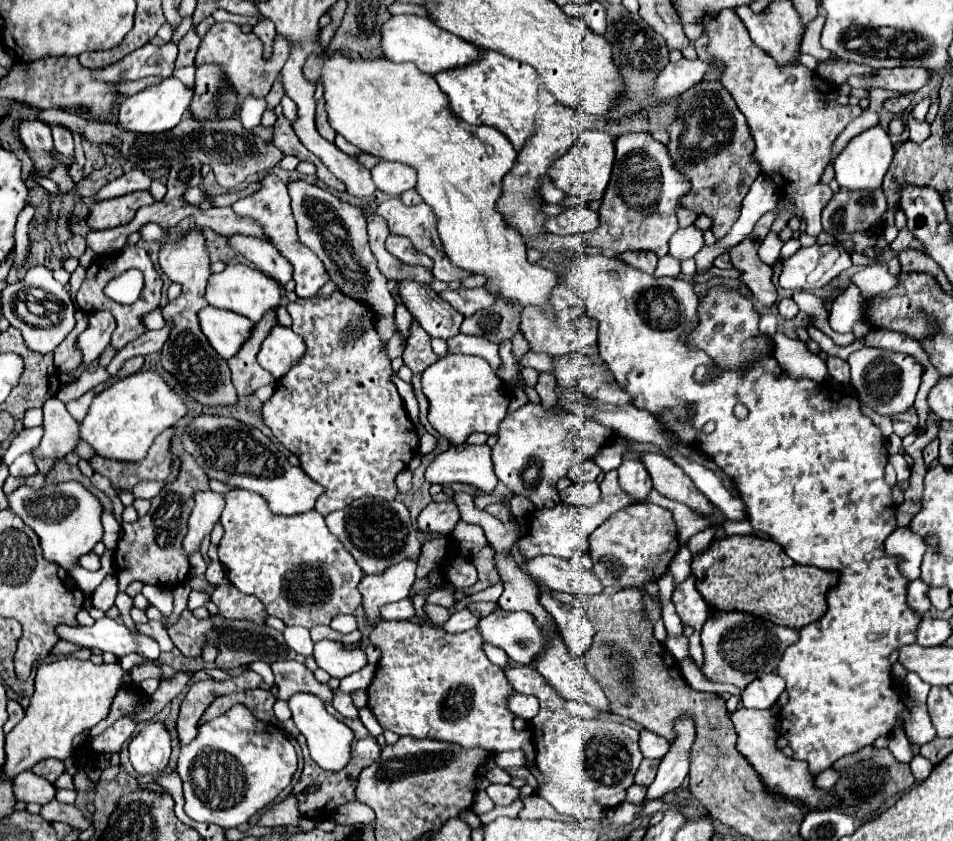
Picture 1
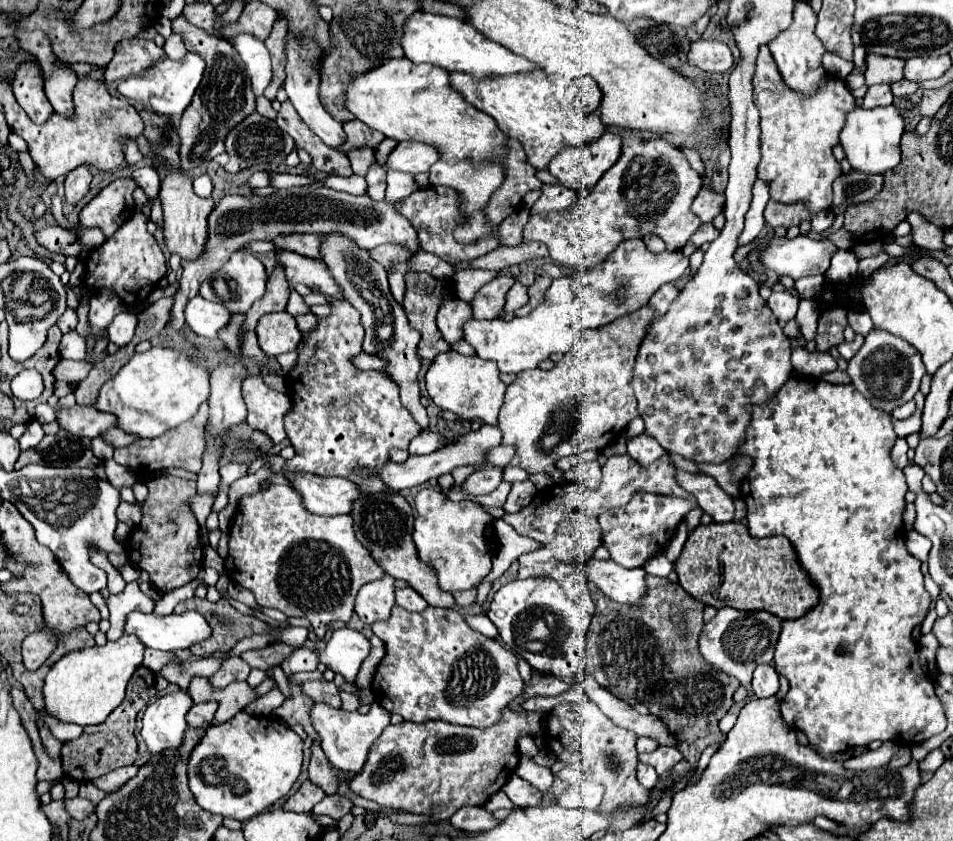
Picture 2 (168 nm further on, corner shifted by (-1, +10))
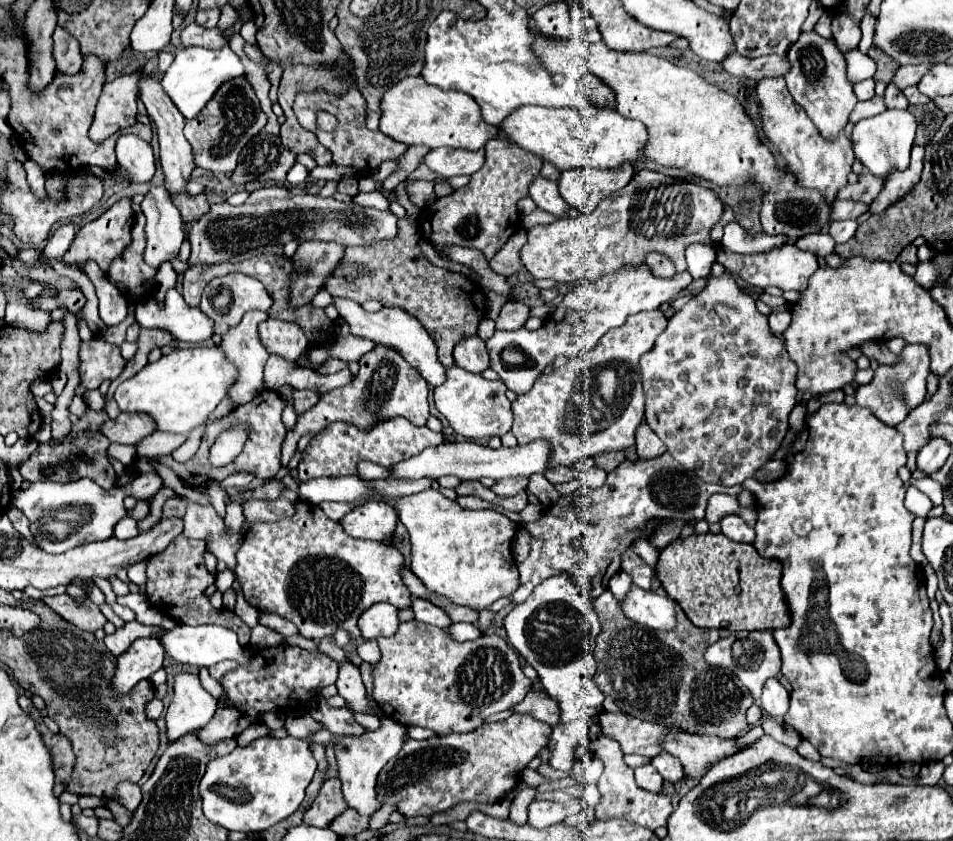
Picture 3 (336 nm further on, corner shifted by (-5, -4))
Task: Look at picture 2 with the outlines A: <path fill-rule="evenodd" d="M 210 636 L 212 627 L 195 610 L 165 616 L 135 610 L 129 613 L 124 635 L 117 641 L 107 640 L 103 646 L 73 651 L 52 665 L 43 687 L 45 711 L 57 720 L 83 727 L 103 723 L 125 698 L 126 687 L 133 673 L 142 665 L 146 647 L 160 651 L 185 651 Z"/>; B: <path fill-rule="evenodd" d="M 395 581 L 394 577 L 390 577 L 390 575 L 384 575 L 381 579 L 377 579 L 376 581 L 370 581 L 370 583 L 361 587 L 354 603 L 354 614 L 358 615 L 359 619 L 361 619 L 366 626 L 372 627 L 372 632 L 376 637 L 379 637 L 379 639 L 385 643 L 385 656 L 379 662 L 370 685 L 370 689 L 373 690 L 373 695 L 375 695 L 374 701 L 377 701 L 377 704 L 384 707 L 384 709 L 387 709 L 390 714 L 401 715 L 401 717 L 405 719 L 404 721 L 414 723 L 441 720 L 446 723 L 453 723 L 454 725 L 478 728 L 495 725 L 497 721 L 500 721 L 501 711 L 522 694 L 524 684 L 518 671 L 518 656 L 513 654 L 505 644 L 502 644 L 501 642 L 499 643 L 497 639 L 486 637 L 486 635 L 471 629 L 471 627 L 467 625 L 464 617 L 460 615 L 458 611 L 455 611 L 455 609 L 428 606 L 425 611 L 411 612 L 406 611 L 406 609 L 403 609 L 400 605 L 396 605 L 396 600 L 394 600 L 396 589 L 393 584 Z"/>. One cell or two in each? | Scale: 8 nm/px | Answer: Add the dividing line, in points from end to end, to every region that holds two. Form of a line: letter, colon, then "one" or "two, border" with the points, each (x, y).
A: two, border (124, 633), (134, 634), (145, 648)
B: two, border (395, 605), (391, 608), (389, 616), (385, 619), (377, 620), (371, 626)

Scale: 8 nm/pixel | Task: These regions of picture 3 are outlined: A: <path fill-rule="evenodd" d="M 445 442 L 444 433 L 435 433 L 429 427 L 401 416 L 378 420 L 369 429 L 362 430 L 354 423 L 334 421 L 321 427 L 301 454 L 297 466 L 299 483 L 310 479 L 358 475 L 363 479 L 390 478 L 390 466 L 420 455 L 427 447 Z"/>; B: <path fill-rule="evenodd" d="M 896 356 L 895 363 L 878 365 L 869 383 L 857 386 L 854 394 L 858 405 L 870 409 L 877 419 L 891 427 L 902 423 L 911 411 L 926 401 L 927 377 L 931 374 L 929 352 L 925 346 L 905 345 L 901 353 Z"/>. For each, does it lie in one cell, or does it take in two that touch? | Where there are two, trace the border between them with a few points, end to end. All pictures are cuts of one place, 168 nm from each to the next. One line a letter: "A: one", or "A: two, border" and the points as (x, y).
A: two, border (388, 467), (375, 462), (362, 461), (357, 466), (358, 473)
B: one

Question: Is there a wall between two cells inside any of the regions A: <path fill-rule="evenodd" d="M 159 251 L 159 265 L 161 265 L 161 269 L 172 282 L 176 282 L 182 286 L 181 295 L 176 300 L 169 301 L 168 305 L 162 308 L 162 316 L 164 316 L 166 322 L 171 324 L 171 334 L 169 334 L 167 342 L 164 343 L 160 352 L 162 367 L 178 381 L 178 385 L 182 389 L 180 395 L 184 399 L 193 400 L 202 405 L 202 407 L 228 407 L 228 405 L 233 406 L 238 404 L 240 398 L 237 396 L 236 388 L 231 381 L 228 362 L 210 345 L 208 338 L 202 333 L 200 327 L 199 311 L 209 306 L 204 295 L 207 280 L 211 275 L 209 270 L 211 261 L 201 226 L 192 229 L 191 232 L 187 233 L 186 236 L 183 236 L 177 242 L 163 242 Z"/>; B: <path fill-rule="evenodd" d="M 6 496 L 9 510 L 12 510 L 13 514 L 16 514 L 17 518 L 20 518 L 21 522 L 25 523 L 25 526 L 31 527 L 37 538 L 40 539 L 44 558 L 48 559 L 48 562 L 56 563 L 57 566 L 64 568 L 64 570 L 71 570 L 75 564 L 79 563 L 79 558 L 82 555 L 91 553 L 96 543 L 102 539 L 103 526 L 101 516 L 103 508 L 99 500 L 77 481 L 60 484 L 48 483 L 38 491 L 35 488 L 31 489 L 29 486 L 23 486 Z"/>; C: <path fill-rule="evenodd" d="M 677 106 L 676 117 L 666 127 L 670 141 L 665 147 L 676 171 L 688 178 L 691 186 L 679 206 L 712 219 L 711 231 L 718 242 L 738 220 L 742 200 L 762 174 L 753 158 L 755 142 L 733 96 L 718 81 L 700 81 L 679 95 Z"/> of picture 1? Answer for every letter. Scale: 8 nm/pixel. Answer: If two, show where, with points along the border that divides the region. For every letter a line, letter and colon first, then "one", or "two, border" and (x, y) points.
A: one
B: one
C: one

